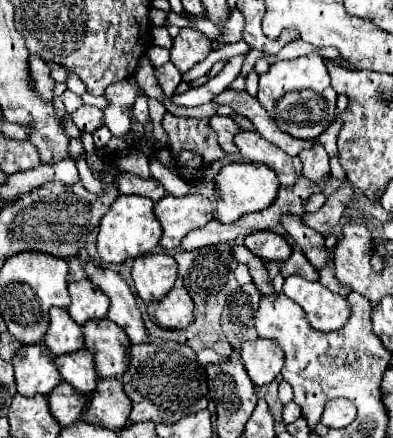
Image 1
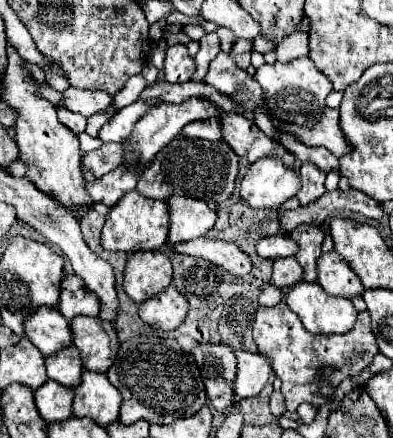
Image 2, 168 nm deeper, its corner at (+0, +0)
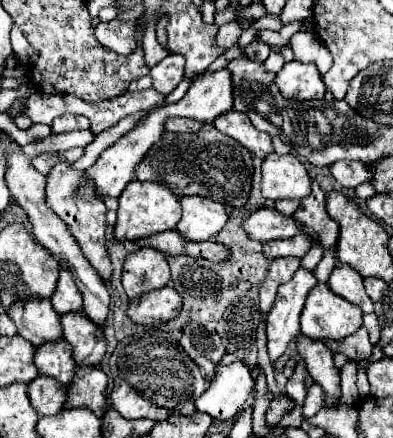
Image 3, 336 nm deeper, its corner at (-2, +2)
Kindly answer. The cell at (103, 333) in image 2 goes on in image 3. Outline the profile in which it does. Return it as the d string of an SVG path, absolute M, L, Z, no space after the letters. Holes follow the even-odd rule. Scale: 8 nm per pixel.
M83 312L63 314L61 324L63 338L73 346L75 362L79 366L99 366L107 352L107 340L101 328Z

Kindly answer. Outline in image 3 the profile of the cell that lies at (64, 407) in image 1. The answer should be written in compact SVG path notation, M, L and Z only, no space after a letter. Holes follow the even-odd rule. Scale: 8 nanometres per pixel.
M39 374L29 384L29 400L39 416L55 416L65 408L67 386L63 386L55 378Z

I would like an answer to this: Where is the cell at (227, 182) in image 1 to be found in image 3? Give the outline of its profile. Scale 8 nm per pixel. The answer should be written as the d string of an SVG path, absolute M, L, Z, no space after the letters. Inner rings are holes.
M269 154L261 166L261 194L263 198L303 198L311 192L311 178L305 166L293 156Z

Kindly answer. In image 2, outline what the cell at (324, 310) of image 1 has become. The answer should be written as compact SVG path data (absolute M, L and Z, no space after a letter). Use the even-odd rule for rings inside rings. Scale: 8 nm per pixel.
M297 282L285 302L311 334L343 334L355 326L357 310L351 300L329 296L319 284Z

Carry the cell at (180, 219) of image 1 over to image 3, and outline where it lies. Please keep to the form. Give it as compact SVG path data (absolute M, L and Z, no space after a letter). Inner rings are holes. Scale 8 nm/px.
M183 196L181 206L183 216L177 224L177 230L183 234L183 238L189 238L193 242L213 238L227 222L225 206L209 198Z

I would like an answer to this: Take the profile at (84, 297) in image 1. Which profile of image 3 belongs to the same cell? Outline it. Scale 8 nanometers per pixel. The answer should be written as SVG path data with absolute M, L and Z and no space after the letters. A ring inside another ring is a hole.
M63 268L61 274L59 274L57 290L51 298L51 304L59 314L67 314L67 312L73 312L73 310L81 312L83 310L81 290L77 288L77 284L73 280L73 274L67 268Z

